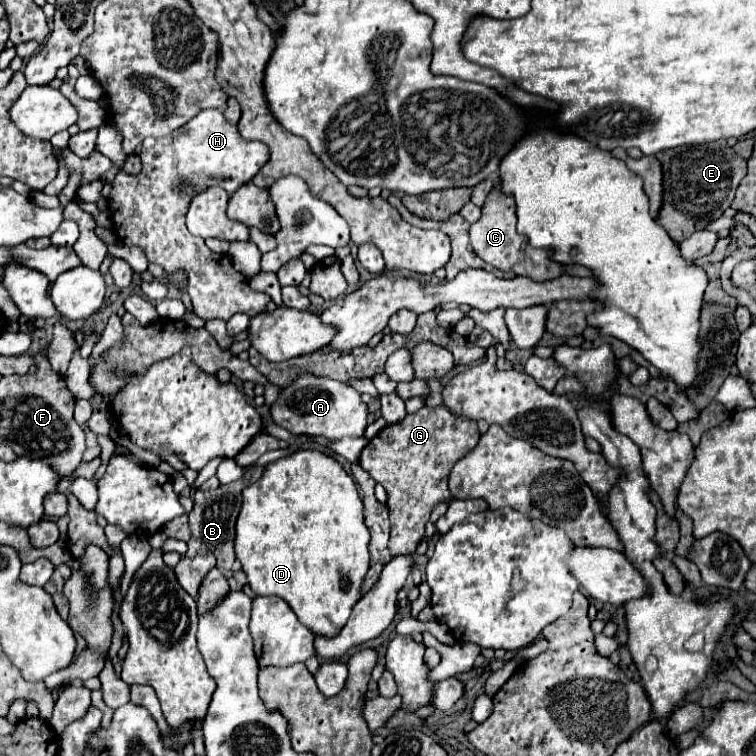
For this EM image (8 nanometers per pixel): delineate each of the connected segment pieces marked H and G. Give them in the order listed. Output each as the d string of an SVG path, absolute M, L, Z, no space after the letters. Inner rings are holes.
M210 108L192 118L172 142L168 138L146 138L140 150L142 170L134 176L120 176L118 172L112 180L108 208L118 238L126 246L144 248L148 260L162 266L168 276L182 270L188 278L184 292L202 320L230 320L238 312L252 318L270 302L268 294L250 288L248 278L234 270L228 256L214 254L184 224L188 206L196 194L210 186L220 186L228 194L234 194L258 174L268 158L266 144L244 140L236 124L230 124L220 110Z
M436 406L408 414L402 422L390 424L362 450L360 466L386 488L390 508L390 552L392 556L414 554L424 536L424 526L436 504L452 500L448 490L448 474L452 466L464 458L480 440L474 420L452 414L448 406Z

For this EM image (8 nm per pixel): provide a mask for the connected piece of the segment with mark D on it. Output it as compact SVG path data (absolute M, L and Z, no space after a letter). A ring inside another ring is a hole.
M298 450L286 458L280 458L272 464L266 466L262 478L248 486L244 490L244 502L242 502L242 510L236 522L236 558L242 562L242 570L248 576L248 584L250 588L256 592L256 596L280 596L282 600L286 600L286 604L294 610L294 614L298 616L298 620L314 634L314 636L326 636L326 638L334 638L342 626L346 624L346 620L350 618L350 612L354 608L354 604L360 600L360 592L362 592L362 582L364 576L368 572L368 542L370 542L370 532L364 524L364 514L362 514L364 506L362 500L358 496L356 484L354 480L344 472L344 468L330 456L318 452L318 450Z

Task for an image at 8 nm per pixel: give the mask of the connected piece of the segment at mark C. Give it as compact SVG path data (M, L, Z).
M492 190L486 198L486 204L482 208L482 218L480 222L470 226L470 240L472 246L476 248L476 254L490 266L502 270L502 272L512 272L516 276L528 276L534 282L544 282L552 280L562 274L562 266L550 260L548 250L536 250L528 244L528 238L516 232L516 208L514 200L510 196L504 196L500 190Z

